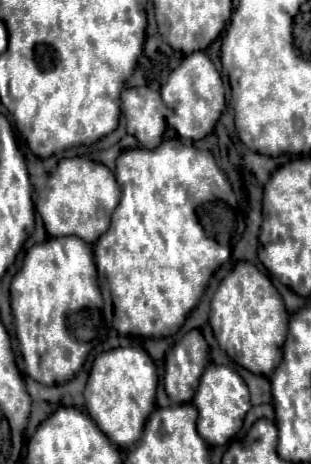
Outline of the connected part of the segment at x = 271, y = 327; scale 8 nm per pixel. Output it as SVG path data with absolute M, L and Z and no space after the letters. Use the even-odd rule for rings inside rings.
M238 262L232 274L228 274L220 282L210 306L212 306L210 326L214 330L220 348L230 356L231 360L240 364L242 368L250 370L252 374L270 376L276 364L280 364L280 352L288 332L288 324L286 324L288 314L270 278L262 274L254 264Z

